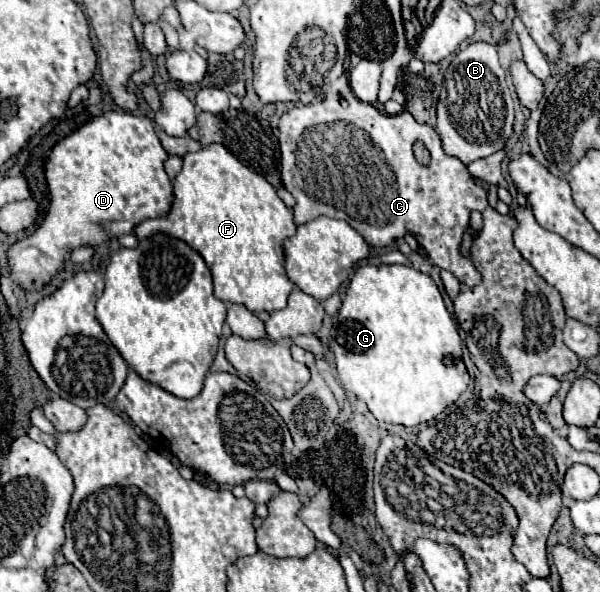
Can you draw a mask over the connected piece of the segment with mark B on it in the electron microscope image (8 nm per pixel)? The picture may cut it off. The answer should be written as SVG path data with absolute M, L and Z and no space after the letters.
M467 45L447 67L437 103L437 133L445 153L459 157L465 165L487 157L505 147L513 135L513 121L513 99L505 83L505 71L497 59L497 45Z

